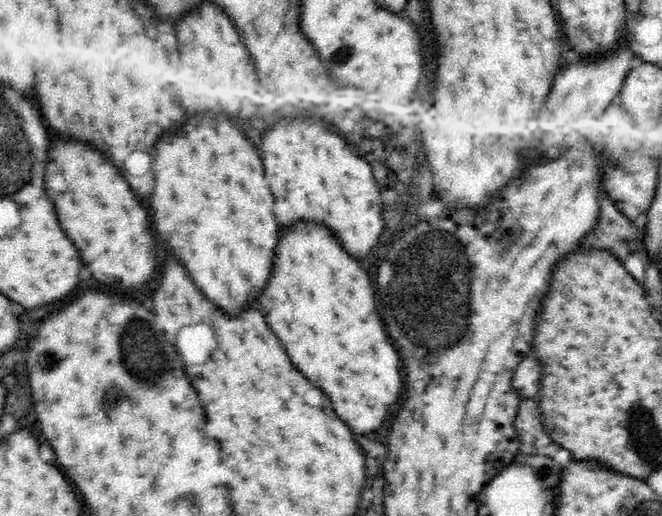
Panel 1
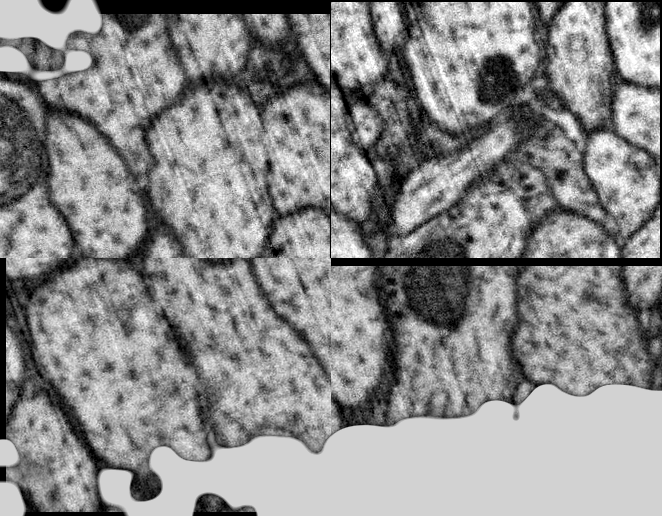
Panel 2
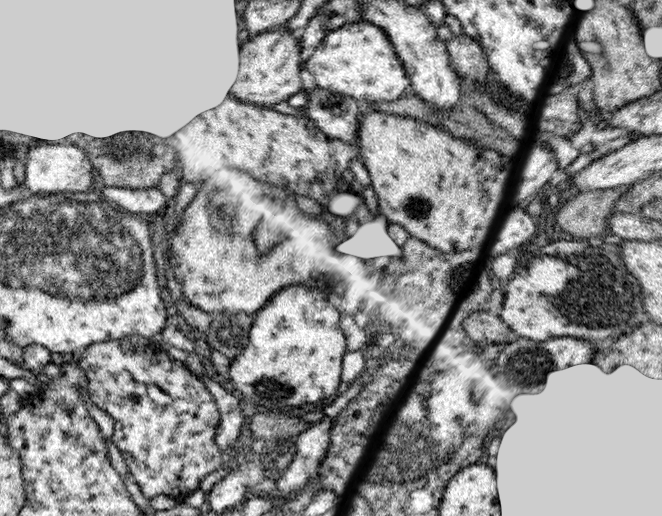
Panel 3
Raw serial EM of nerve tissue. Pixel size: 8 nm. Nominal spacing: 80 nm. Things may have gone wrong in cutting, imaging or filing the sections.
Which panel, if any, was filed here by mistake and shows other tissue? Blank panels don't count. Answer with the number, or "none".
3

